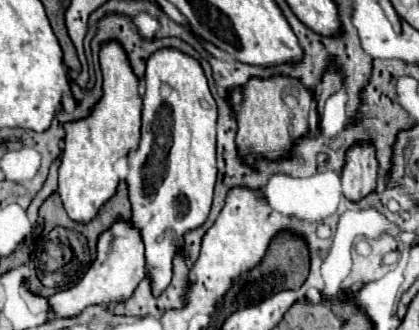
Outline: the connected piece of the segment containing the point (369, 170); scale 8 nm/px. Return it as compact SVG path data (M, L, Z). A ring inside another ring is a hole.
M354 143L346 151L342 189L350 201L358 201L378 187L378 161L372 143Z

